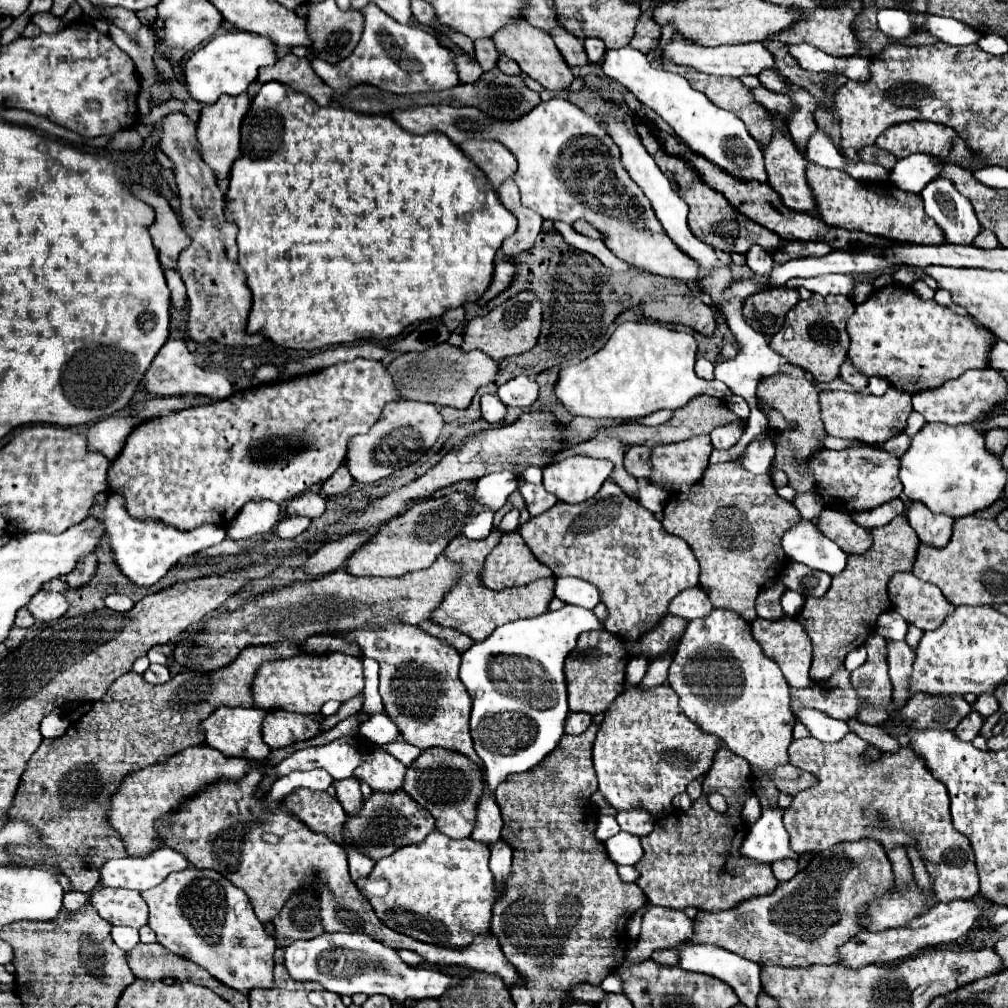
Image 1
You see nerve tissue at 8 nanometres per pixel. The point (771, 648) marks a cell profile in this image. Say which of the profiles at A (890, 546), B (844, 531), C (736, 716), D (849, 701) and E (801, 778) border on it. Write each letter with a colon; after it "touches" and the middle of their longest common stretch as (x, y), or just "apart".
A: touches (811, 644)
B: apart
C: touches (769, 656)
D: touches (802, 687)
E: apart

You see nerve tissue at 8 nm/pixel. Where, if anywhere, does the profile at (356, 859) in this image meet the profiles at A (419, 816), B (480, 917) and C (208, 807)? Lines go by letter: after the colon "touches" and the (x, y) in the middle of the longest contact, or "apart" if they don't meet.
A: touches (361, 851)
B: touches (368, 874)
C: touches (348, 864)

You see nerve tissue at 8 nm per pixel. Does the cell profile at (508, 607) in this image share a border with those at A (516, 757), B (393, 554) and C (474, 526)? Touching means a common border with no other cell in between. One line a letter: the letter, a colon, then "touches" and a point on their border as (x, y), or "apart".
A: touches (484, 638)
B: touches (449, 542)
C: touches (476, 539)

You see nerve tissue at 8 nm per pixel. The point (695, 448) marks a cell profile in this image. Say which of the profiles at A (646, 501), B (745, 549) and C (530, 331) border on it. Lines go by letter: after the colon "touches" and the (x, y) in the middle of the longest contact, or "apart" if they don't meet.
A: touches (656, 484)
B: touches (692, 484)
C: apart

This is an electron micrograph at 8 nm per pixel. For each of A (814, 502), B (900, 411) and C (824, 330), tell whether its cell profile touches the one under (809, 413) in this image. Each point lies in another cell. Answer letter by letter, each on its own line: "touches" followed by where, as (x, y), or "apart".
A: touches (806, 490)
B: touches (820, 414)
C: touches (801, 368)

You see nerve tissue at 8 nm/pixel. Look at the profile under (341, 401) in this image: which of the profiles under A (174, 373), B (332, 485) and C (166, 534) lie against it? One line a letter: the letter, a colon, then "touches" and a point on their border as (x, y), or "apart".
A: touches (225, 398)
B: touches (332, 474)
C: touches (161, 520)

